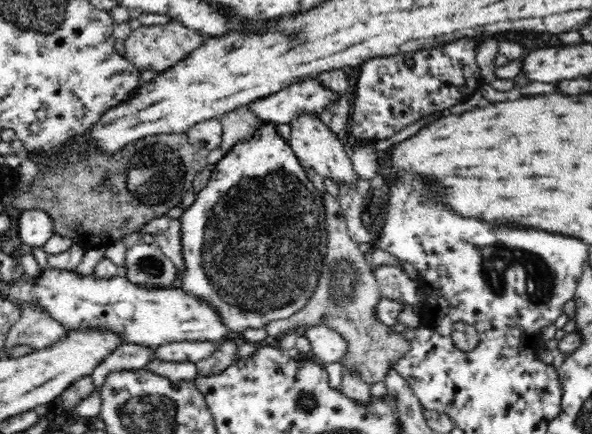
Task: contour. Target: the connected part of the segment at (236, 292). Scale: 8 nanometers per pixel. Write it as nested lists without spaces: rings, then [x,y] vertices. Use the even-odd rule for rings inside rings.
[[[261,120],[261,122],[262,124],[258,126],[253,135],[250,135],[250,138],[239,142],[233,148],[229,148],[224,158],[221,158],[213,166],[213,173],[205,188],[198,192],[194,203],[180,216],[182,253],[186,264],[186,273],[182,278],[182,289],[207,300],[213,308],[217,308],[219,316],[221,316],[227,328],[231,332],[237,332],[237,334],[247,330],[247,328],[263,328],[271,320],[287,319],[295,314],[297,310],[301,310],[309,302],[309,298],[313,296],[313,292],[317,288],[320,272],[324,268],[326,250],[328,249],[326,210],[322,194],[310,182],[304,171],[305,166],[297,159],[297,155],[292,151],[288,142],[279,134],[278,125],[267,123],[267,120]]]

